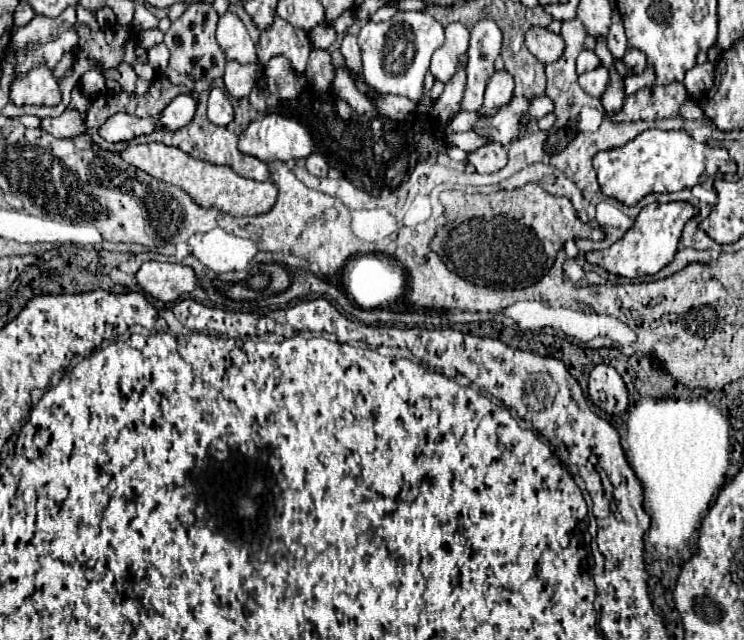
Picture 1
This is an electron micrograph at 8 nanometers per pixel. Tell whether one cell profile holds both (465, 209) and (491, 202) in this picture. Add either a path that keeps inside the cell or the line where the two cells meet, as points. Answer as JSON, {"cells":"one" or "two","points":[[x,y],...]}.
{"cells":"one","points":[[492,198]]}

